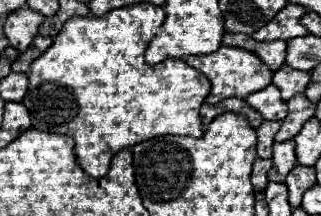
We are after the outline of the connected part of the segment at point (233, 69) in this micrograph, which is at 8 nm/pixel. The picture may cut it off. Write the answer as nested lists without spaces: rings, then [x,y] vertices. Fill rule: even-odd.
[[[221,46],[213,54],[207,56],[187,56],[185,62],[197,70],[201,70],[211,80],[211,94],[207,96],[207,104],[217,104],[225,98],[247,98],[253,92],[259,92],[261,88],[267,88],[273,80],[273,72],[261,64],[261,60],[243,48],[233,46]]]

